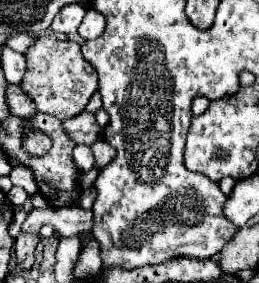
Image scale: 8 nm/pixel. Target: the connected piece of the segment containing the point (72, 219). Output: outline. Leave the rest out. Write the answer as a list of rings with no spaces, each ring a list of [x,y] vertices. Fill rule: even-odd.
[[[46,207],[34,209],[22,224],[22,231],[38,233],[42,225],[52,225],[62,237],[76,235],[80,231],[90,231],[92,227],[92,213],[80,207]]]

